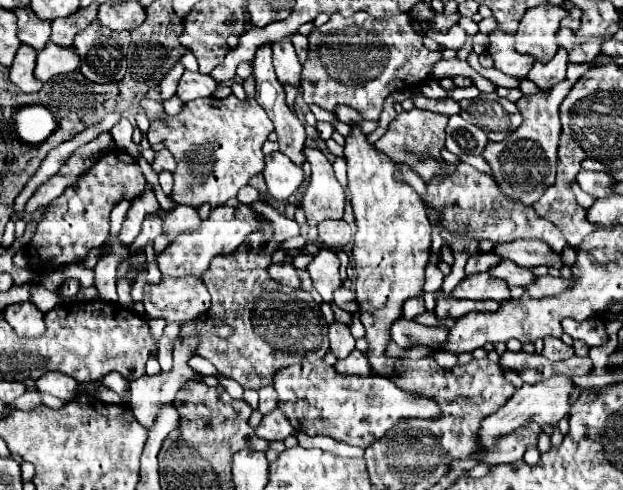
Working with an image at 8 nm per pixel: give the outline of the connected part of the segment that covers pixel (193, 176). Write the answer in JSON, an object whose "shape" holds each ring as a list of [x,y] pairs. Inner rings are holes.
{"shape":[[[253,76],[243,82],[243,88],[247,92],[245,102],[241,102],[233,94],[223,100],[201,98],[187,102],[179,116],[167,116],[161,102],[141,102],[151,120],[151,130],[147,134],[149,142],[163,142],[177,160],[177,170],[173,172],[173,200],[177,204],[211,204],[213,208],[221,206],[227,200],[235,198],[251,176],[263,172],[265,156],[261,152],[261,146],[267,140],[269,132],[273,132],[273,122],[263,112],[263,108],[255,104]],[[155,114],[159,114],[163,120],[155,122]]]}

